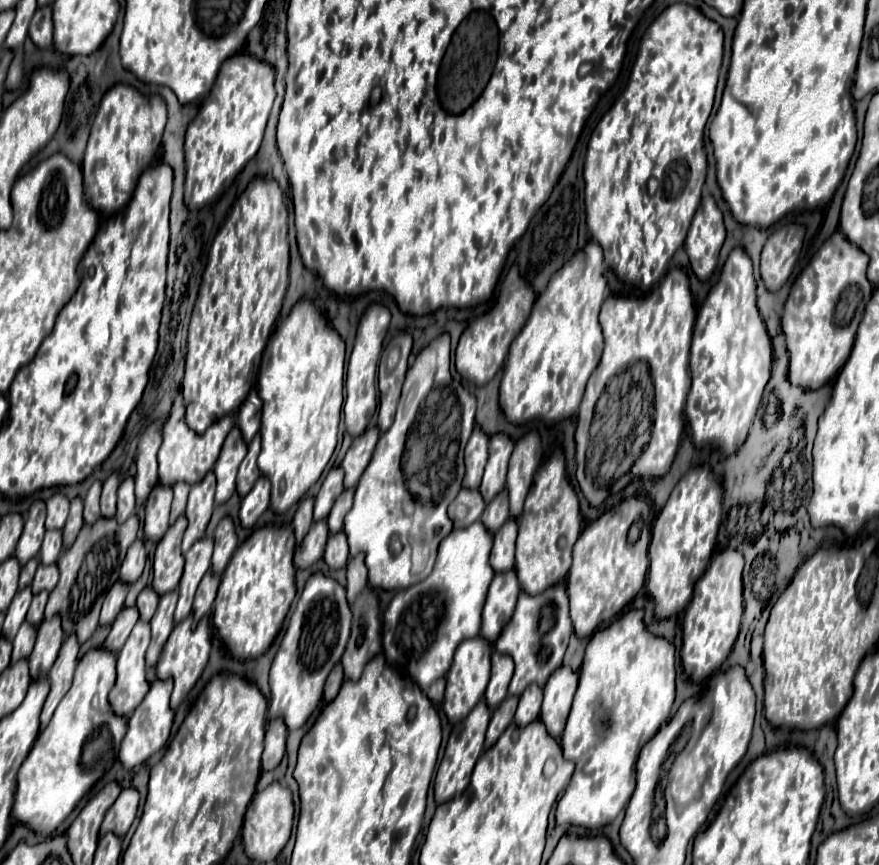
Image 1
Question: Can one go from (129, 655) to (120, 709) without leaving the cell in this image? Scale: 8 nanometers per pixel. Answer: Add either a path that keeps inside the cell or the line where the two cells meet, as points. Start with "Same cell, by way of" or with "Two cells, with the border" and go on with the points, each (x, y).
Same cell, by way of (123, 681)

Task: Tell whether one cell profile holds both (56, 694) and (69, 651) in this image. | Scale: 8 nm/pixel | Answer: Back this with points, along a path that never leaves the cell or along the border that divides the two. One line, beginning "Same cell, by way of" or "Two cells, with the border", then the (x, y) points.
Same cell, by way of (61, 673)

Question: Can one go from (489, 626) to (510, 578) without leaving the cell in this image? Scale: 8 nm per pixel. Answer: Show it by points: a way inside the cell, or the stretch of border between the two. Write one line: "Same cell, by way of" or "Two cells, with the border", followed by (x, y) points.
Same cell, by way of (493, 601), (510, 585)

